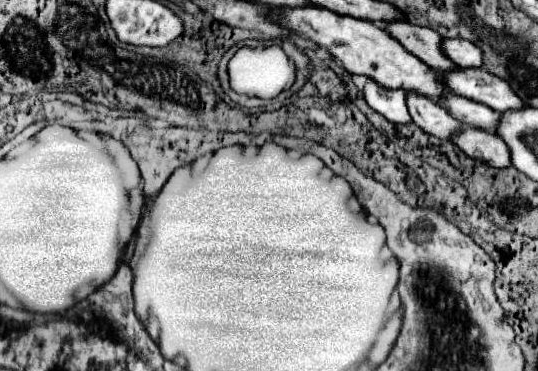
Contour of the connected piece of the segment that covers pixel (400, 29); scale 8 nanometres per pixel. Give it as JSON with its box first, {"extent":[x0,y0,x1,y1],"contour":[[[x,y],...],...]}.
{"extent":[384,22,460,72],"contour":[[[392,22],[384,26],[408,52],[414,56],[420,56],[426,64],[432,64],[432,68],[440,72],[454,72],[460,70],[458,64],[454,64],[442,50],[442,36],[430,28],[422,28],[410,22]]]}

